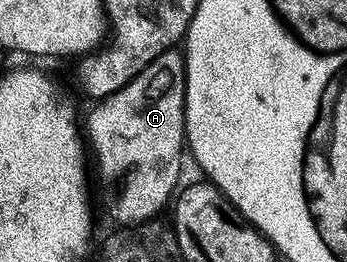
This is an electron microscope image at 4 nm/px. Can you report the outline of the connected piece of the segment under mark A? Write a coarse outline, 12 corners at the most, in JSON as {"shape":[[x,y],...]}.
{"shape":[[166,49],[85,117],[116,226],[180,188],[187,59]]}

